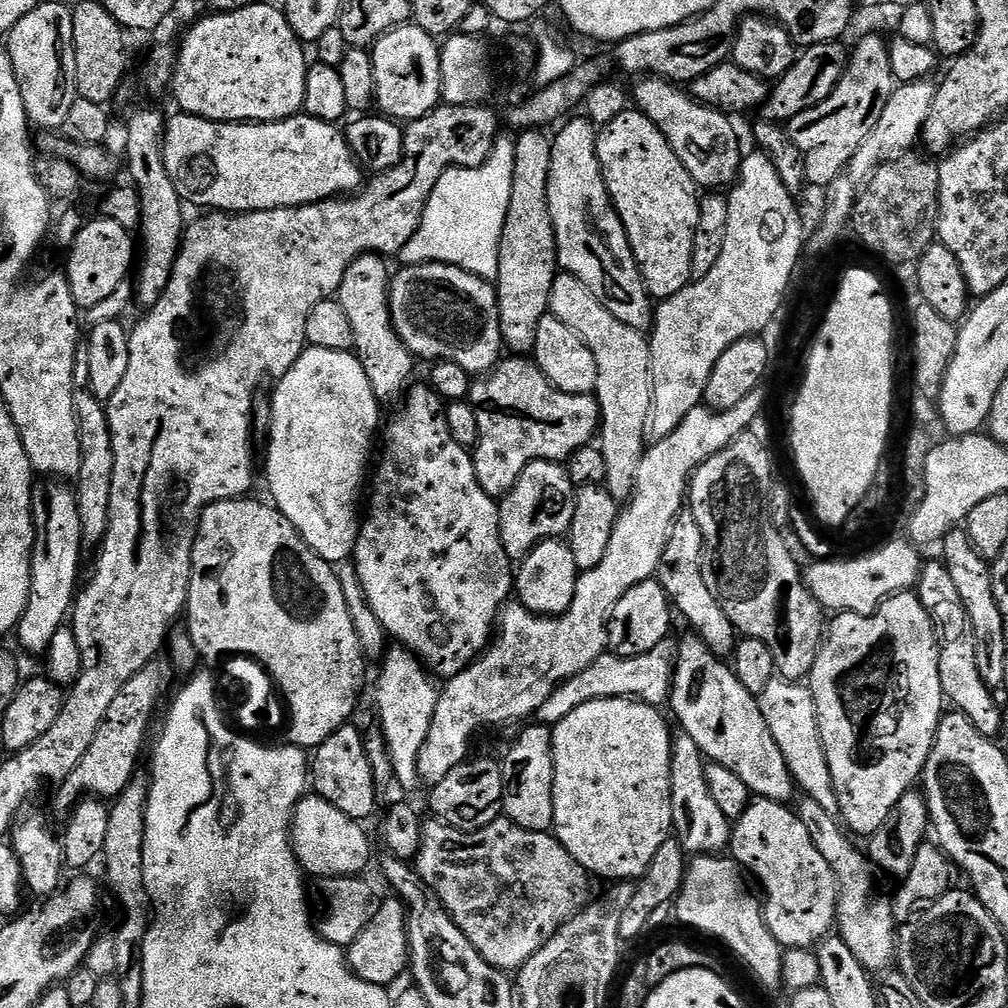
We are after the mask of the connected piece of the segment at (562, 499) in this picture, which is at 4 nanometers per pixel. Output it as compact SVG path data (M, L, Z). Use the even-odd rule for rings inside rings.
M539 458L529 462L522 470L516 487L503 497L500 504L500 537L508 556L517 555L516 544L535 546L541 540L559 537L571 529L578 488L572 483L567 467L556 463L560 462Z

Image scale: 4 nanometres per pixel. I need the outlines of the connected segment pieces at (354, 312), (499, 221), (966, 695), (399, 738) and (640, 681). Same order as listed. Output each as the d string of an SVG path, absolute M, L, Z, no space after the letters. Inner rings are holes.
M362 248L360 250L365 255L352 261L340 283L338 307L349 319L353 330L355 355L360 357L376 399L381 405L396 406L403 401L413 383L411 380L414 357L392 324L390 271L388 272L387 266L384 265L387 264L385 257L379 254L366 254Z
M507 134L499 137L491 159L481 168L447 168L424 203L420 228L398 254L401 265L456 264L492 282L500 275L500 239L510 206L516 173L516 144Z
M939 559L932 560L920 569L918 595L922 606L932 616L932 625L936 628L936 643L940 646L940 677L942 690L949 701L952 700L957 709L964 713L973 726L984 736L999 737L1000 727L1004 724L1004 716L996 705L993 689L986 686L982 674L978 674L978 646L974 626L970 622L970 614L954 587L954 578L950 578L950 570Z
M403 646L389 647L384 662L380 681L376 684L376 708L380 711L379 731L384 737L384 743L388 745L392 764L396 768L395 783L412 792L422 784L418 774L418 754L430 734L438 688L432 685L434 680L428 669L413 652Z
M665 642L654 646L641 656L614 656L605 654L599 656L590 667L582 670L574 678L556 688L554 694L534 713L535 719L541 724L555 726L570 710L578 710L582 702L590 702L598 698L618 698L626 696L640 700L643 704L664 706L669 703L672 691L672 674L676 666L675 647Z

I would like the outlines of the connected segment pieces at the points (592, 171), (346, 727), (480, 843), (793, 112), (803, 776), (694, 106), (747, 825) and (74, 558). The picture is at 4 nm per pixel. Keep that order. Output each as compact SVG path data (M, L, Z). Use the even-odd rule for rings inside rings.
M572 118L559 129L556 141L552 144L552 156L548 160L548 213L554 226L556 239L556 262L567 275L578 278L618 322L630 326L634 330L647 333L654 323L654 297L648 292L646 282L640 273L634 250L630 246L630 238L626 234L626 226L612 205L608 187L604 181L604 173L600 171L600 158L596 149L598 128L591 119L576 120Z
M352 722L343 724L316 747L310 760L310 784L315 795L342 810L342 814L352 820L368 822L376 812L378 785L364 745L365 733L360 733L354 725Z
M432 818L429 824L427 821L423 825L423 830L420 852L414 861L417 874L436 891L452 921L470 938L474 950L478 950L490 966L505 974L523 968L526 961L554 938L562 925L590 903L590 873L562 847L551 831L526 830L507 818L495 820L477 832L463 832Z
M840 42L815 44L801 51L791 70L783 78L775 81L774 87L769 91L768 101L762 109L763 119L767 123L784 126L807 108L815 108L823 100L827 100L843 78L844 69L850 60L850 52L842 45Z
M773 678L770 686L759 696L760 709L778 742L778 748L788 762L799 791L809 800L813 800L826 814L839 817L840 807L834 790L834 782L830 778L830 766L826 758L824 743L820 737L816 703L812 697L812 689L807 683L793 682L783 678Z
M649 76L635 81L635 107L650 118L662 130L666 142L678 154L682 166L690 174L690 178L701 189L724 190L735 185L740 174L740 136L725 113L702 104L695 96L671 80L662 80L659 76ZM728 184L728 185L727 185Z
M753 799L748 809L735 821L730 852L737 864L747 869L753 877L756 875L760 879L765 894L769 896L768 904L766 900L768 929L781 946L785 949L811 949L833 931L838 907L836 875L830 870L826 858L818 854L806 826L793 809L791 812L788 806L774 800Z
M56 482L52 489L48 492L48 513L44 516L44 528L42 524L42 548L44 544L44 552L41 550L33 551L32 553L32 589L28 595L28 609L25 610L23 618L20 619L18 631L20 631L20 644L28 652L40 652L40 654L47 653L48 649L52 646L52 639L54 634L58 634L60 628L65 627L66 621L69 619L70 613L74 607L74 601L78 595L78 583L76 579L80 576L80 543L84 540L84 532L86 532L86 525L80 521L80 511L78 510L78 502L76 501L76 493L71 487L68 488L67 483Z

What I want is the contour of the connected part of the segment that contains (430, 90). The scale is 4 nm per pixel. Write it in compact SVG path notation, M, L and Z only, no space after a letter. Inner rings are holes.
M414 22L401 25L376 41L370 49L374 76L376 78L376 104L383 115L397 122L411 122L433 112L441 103L444 90L444 79L440 69L440 49L437 37L426 34Z

